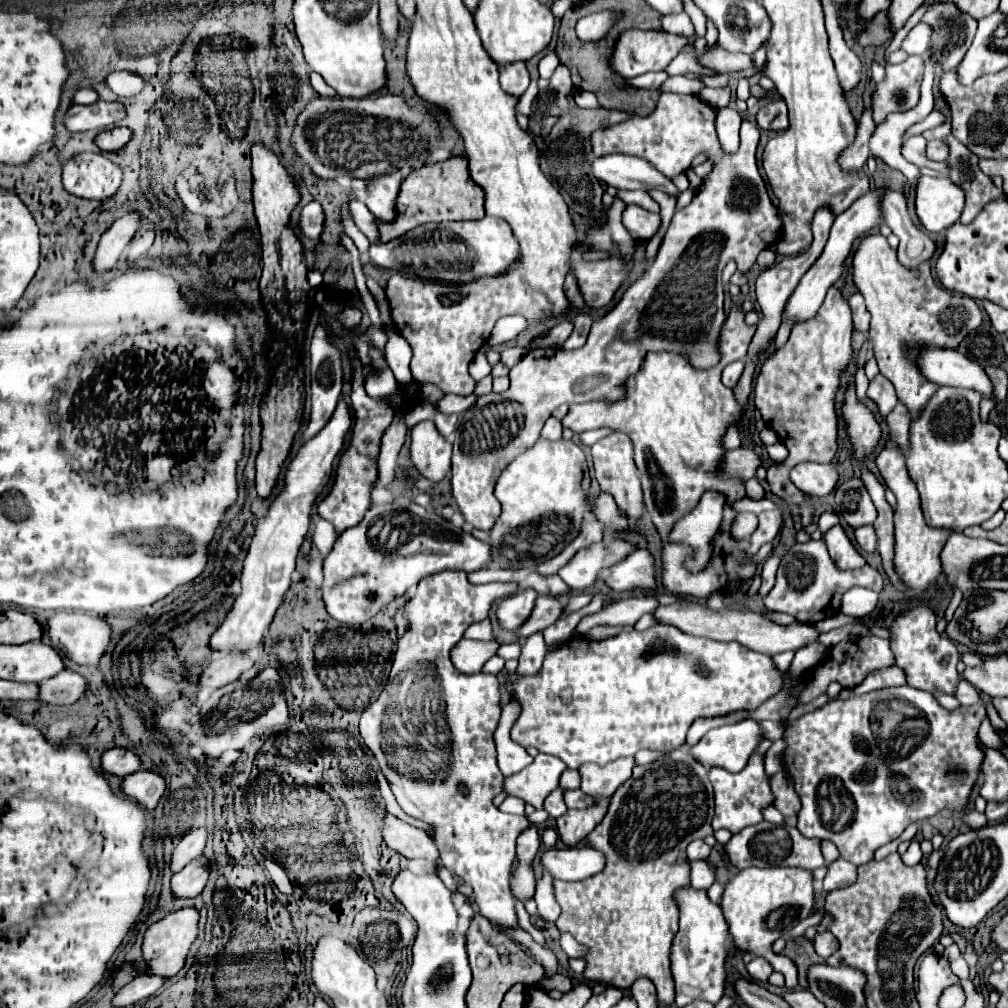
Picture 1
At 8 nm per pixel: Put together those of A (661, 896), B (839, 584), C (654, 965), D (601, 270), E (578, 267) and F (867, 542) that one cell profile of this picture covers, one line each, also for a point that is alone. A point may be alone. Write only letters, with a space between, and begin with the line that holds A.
A C
B
D E
F

